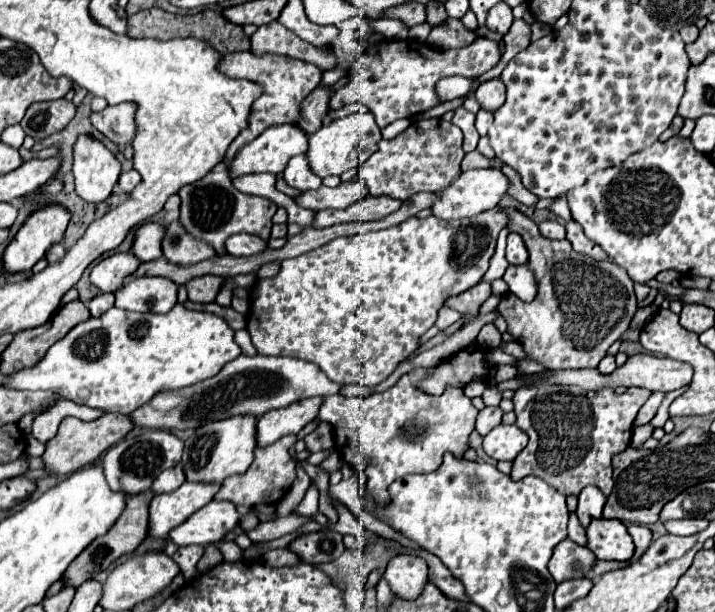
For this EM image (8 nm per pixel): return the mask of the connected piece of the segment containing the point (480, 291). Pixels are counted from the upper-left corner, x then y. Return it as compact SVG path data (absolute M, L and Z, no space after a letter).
M480 282L478 286L466 290L464 294L448 298L446 306L456 310L456 312L460 312L460 314L464 314L464 316L468 316L468 318L474 318L474 316L478 316L480 306L488 300L490 294L492 294L490 284L488 282Z

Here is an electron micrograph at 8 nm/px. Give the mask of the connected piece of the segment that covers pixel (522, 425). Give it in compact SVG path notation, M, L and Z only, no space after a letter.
M534 384L516 390L512 402L516 412L516 426L528 434L528 446L516 456L512 464L510 478L520 480L524 476L538 476L550 486L554 486L564 496L578 496L584 486L596 486L604 496L612 492L612 456L626 450L632 440L632 426L640 406L648 400L652 392L642 388L628 388L624 394L614 394L610 388L570 394L570 386L546 386Z

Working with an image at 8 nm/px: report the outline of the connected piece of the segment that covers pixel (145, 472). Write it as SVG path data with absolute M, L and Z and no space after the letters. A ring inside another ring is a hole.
M148 430L148 432L142 432L138 436L126 436L124 440L114 444L104 454L104 458L102 458L104 476L106 476L106 480L114 492L122 492L122 494L132 496L132 494L150 490L154 478L162 470L172 468L180 462L182 448L184 448L182 440L176 438L174 434L166 432L166 430Z

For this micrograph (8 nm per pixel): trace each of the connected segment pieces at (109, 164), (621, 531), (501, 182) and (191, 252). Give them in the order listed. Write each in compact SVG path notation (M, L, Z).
M82 134L74 146L72 166L76 194L86 202L104 202L120 176L120 162L98 140Z
M594 520L588 530L588 548L598 560L630 560L634 556L634 542L620 520Z
M484 168L484 170L468 170L462 172L450 186L446 186L442 192L438 192L438 198L434 200L432 216L442 218L442 220L454 220L454 218L470 218L476 216L484 210L494 208L500 198L506 194L508 180L498 168Z
M178 220L170 222L164 230L162 254L168 262L182 264L182 266L196 264L200 260L208 260L214 256L212 246L208 242L198 242L198 238L190 238L190 234L182 230Z

